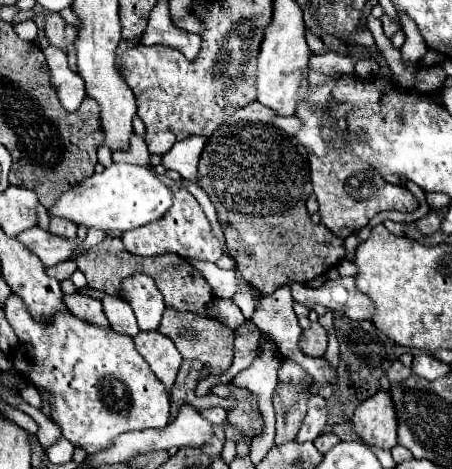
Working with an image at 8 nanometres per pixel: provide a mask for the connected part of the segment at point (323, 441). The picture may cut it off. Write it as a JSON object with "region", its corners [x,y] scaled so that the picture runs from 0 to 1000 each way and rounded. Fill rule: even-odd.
{"region":[[[715,923],[710,932],[701,932],[701,940],[692,940],[692,949],[706,957],[706,966],[723,966],[732,953],[741,953],[754,936],[741,923]]]}

